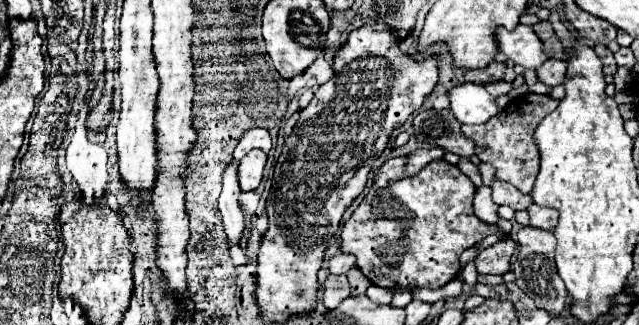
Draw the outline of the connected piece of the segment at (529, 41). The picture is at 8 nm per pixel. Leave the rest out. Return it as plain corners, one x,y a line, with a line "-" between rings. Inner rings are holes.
518,25
514,31
506,31
500,27
496,39
500,43
500,51
526,69
538,69
548,59
542,51
538,35
528,25

